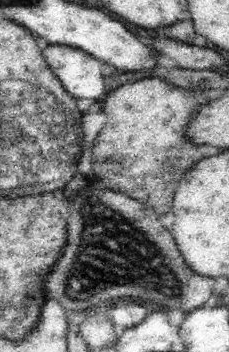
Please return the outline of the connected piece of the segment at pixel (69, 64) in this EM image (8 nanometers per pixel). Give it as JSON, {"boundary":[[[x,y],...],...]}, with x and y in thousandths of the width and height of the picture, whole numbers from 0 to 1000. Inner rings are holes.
{"boundary":[[[210,128],[188,139],[210,193],[323,278],[428,284],[463,264],[450,176],[349,139]]]}

